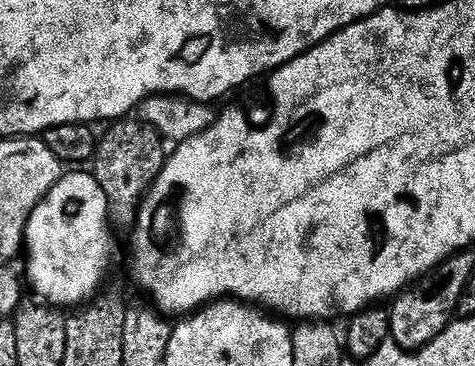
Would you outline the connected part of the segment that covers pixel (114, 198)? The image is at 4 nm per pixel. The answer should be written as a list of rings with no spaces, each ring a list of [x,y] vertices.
[[[133,120],[114,121],[108,127],[110,130],[100,135],[91,159],[91,173],[107,196],[109,220],[118,231],[128,231],[136,223],[138,209],[165,166],[167,157],[166,139],[145,122],[129,121]]]

